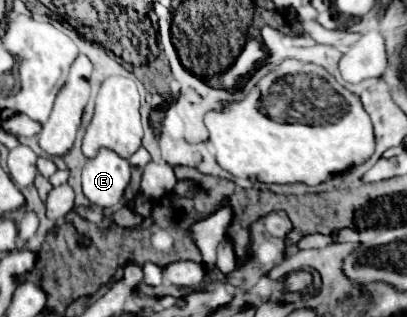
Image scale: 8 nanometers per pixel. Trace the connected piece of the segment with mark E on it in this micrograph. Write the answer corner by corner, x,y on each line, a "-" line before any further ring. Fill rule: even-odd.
99,149
83,167
83,193
99,207
115,207
131,179
131,165
111,149

